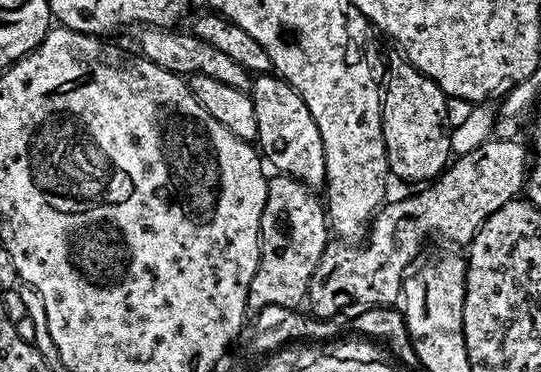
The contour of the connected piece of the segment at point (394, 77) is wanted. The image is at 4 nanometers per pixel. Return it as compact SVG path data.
M395 54L395 55L396 56L392 56L388 60L388 84L386 80L386 87L383 89L383 92L382 92L382 122L384 123L384 141L386 142L386 154L388 155L388 170L389 170L389 173L391 173L393 177L395 177L395 179L397 176L397 178L400 180L424 180L420 182L431 182L435 180L436 177L439 176L440 173L443 172L445 168L448 167L450 163L450 157L453 155L452 147L450 146L450 128L449 128L449 125L447 126L444 125L444 115L446 115L448 112L448 104L450 104L450 100L449 100L449 97L445 96L442 89L439 88L439 86L436 85L435 82L432 81L432 79L430 79L430 77L428 77L426 74L422 74L421 72L419 72L418 69L414 67L414 65L411 62L408 61L407 56L403 54Z

